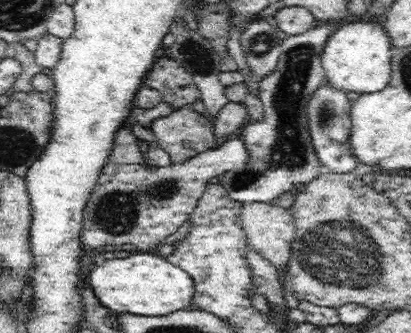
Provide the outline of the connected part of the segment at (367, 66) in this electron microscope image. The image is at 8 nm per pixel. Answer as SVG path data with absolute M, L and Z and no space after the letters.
M381 20L354 22L338 28L324 45L321 65L332 88L358 95L380 92L390 82L391 45Z

